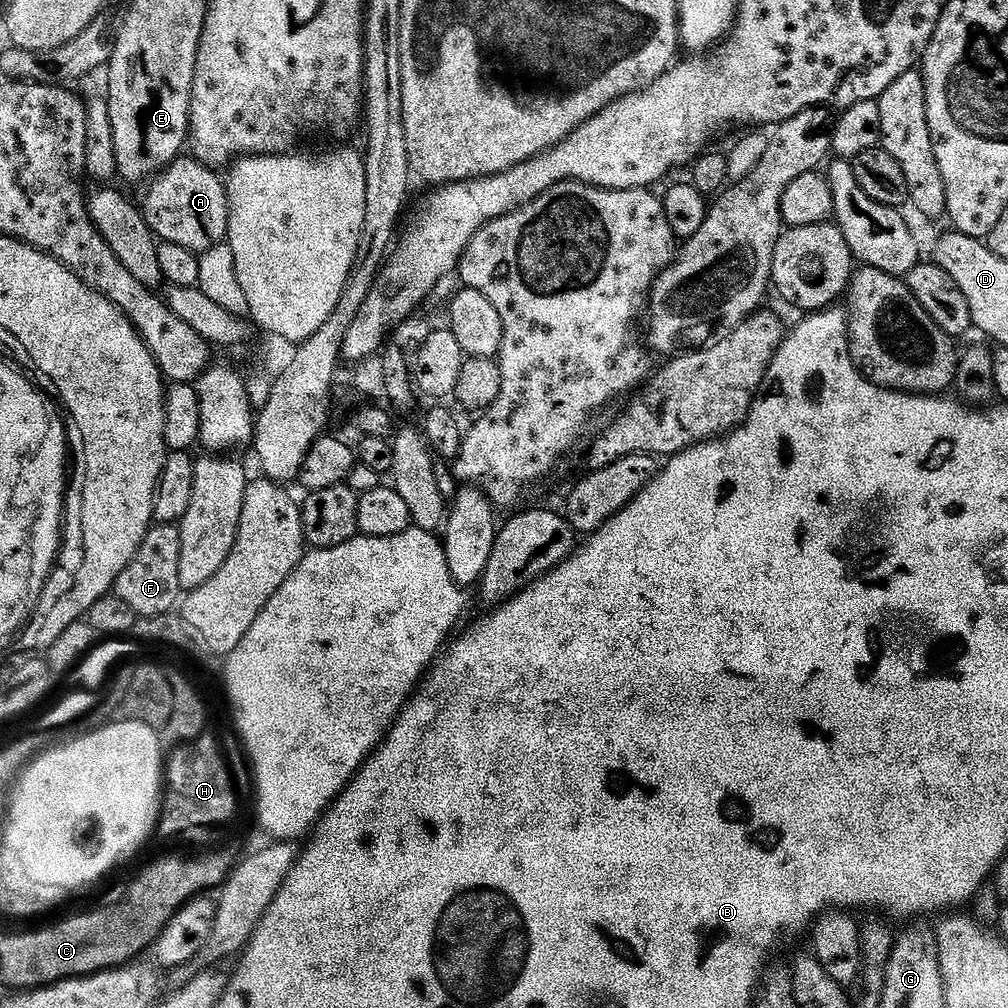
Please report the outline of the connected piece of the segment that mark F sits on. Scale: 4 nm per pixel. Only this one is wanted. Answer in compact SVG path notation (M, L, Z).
M156 524L149 528L142 546L138 546L126 570L118 574L114 595L122 598L122 602L126 602L126 606L130 606L137 617L169 615L182 596L178 582L178 558L182 558L179 527L176 524Z

